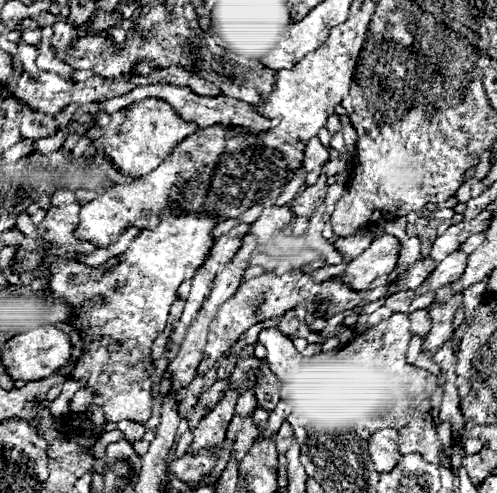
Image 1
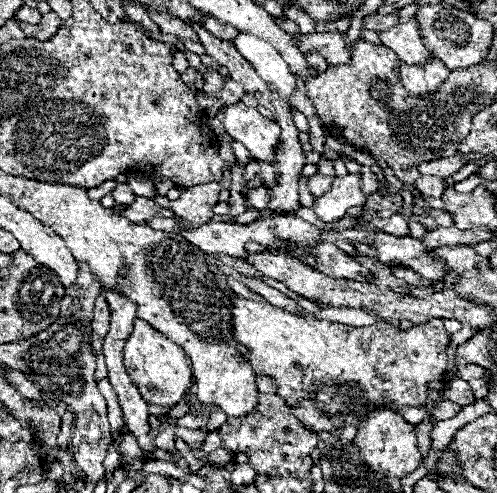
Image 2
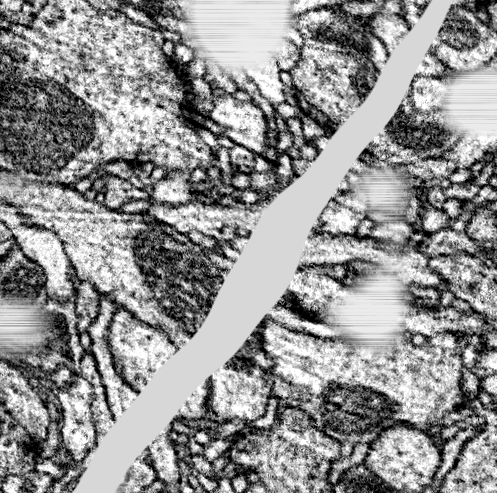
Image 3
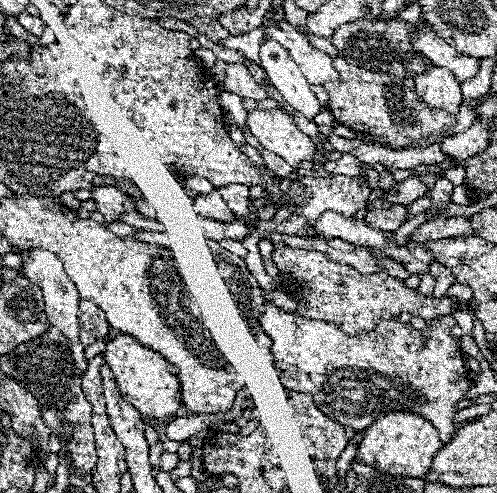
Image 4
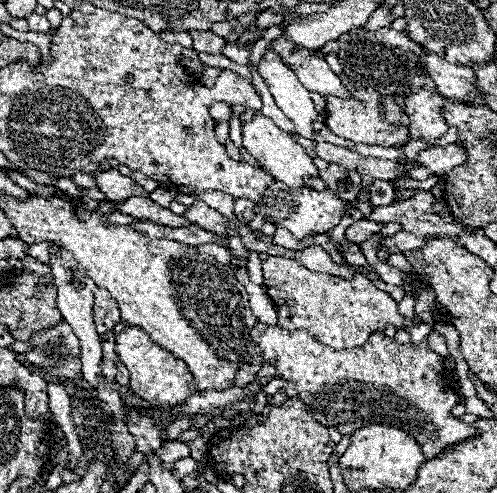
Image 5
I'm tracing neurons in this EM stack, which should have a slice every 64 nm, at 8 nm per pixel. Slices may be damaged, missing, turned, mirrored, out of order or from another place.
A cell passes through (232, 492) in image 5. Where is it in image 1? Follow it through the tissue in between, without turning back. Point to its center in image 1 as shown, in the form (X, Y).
(23, 223)

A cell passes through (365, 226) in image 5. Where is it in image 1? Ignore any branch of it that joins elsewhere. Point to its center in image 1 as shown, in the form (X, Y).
(247, 404)

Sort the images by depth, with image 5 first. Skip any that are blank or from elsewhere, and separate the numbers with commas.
5, 4, 3, 2, 1

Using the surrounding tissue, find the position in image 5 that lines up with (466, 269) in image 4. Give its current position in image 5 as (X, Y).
(450, 281)

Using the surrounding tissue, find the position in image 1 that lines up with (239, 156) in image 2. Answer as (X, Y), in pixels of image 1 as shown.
(344, 254)

